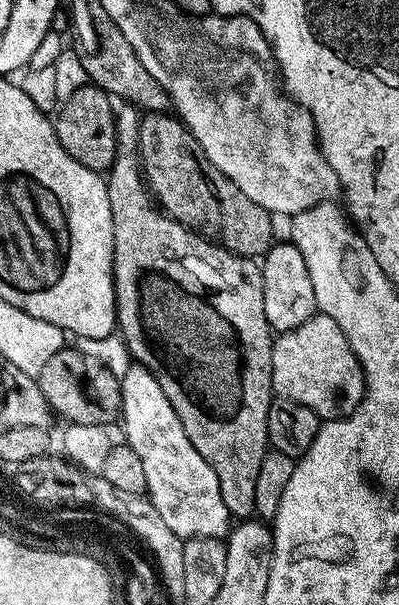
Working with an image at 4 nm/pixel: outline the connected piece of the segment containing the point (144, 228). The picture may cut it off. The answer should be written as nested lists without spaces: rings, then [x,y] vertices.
[[[122,102],[116,108],[115,118],[117,120],[117,156],[113,162],[113,168],[107,172],[107,182],[111,201],[111,221],[113,222],[113,284],[115,285],[119,335],[129,350],[130,360],[134,364],[145,367],[155,377],[155,381],[159,381],[159,389],[163,389],[163,393],[167,393],[167,401],[171,401],[171,409],[175,409],[191,445],[195,445],[195,449],[199,449],[199,457],[203,457],[203,461],[207,461],[207,465],[211,465],[211,469],[215,469],[215,477],[219,477],[219,489],[223,493],[223,505],[227,505],[230,516],[234,520],[244,521],[255,512],[255,481],[259,478],[259,465],[263,465],[263,457],[266,451],[270,450],[267,413],[275,398],[273,389],[273,341],[275,335],[263,313],[261,269],[252,258],[234,255],[221,244],[206,239],[196,231],[190,231],[176,219],[171,219],[162,212],[143,178],[139,162],[137,142],[139,141],[141,115],[138,108],[132,103]]]

